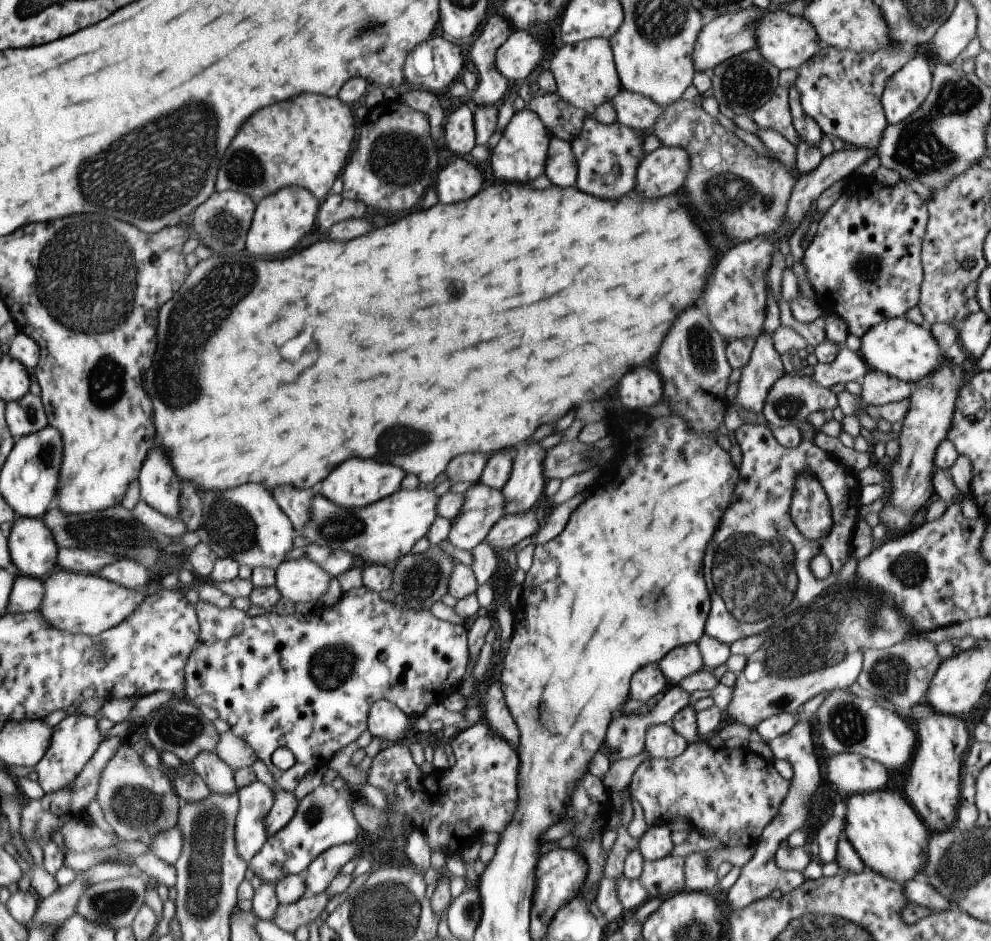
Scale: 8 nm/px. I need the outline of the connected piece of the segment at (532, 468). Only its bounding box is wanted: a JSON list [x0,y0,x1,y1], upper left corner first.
[501,442,548,516]

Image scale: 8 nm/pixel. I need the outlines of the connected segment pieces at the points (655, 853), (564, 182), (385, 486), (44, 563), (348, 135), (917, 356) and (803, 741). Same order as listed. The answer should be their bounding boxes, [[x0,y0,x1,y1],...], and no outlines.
[[637,823,672,861],[544,137,578,188],[320,458,406,509],[8,517,58,580],[216,94,356,205],[860,316,948,384],[728,721,821,909]]

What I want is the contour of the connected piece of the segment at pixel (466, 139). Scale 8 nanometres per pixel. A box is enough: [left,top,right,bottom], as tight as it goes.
[444,104,475,156]

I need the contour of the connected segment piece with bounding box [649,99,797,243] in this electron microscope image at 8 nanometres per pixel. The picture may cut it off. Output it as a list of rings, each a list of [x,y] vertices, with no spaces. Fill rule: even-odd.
[[[677,100],[664,109],[660,120],[654,124],[649,133],[653,133],[661,142],[661,146],[670,148],[686,148],[690,156],[690,170],[684,184],[686,204],[692,206],[698,214],[702,210],[704,218],[714,218],[726,230],[726,236],[735,243],[743,243],[756,236],[766,236],[778,232],[784,216],[794,183],[797,181],[788,170],[786,164],[772,156],[758,154],[752,146],[744,143],[736,134],[718,123],[717,119],[706,113],[693,101]]]

